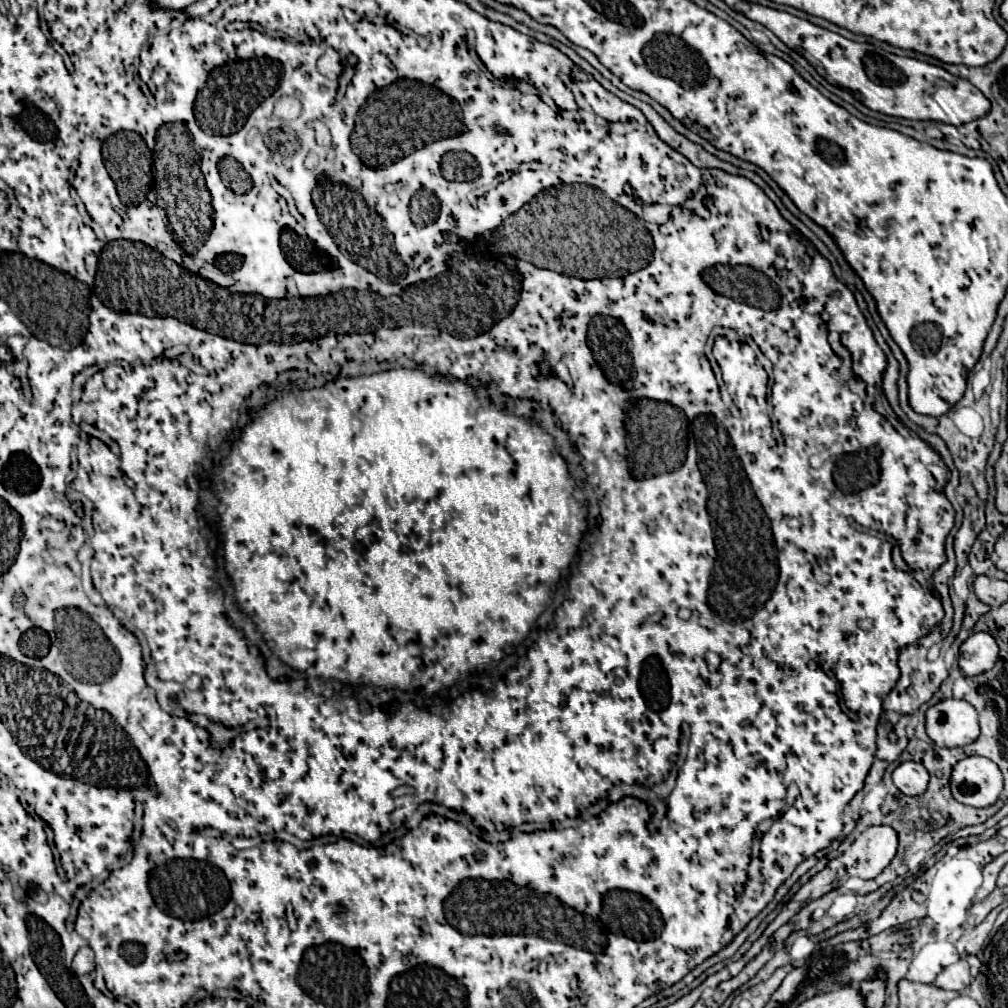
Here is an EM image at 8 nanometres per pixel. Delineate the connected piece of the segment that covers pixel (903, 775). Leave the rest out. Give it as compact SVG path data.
M906 761L900 763L894 773L892 773L894 785L904 793L904 795L922 795L928 789L928 771L922 763L916 761Z

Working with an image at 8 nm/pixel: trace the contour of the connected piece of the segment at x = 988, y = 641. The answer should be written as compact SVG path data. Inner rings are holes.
M974 633L960 645L958 665L966 675L980 675L994 667L998 645L990 633Z

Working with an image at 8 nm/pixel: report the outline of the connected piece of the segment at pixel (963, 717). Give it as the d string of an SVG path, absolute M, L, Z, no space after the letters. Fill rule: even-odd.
M940 701L926 711L926 733L938 747L964 747L980 735L978 713L968 701Z

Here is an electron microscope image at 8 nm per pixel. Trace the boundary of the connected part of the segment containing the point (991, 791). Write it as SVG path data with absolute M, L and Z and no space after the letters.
M964 757L956 763L950 779L956 801L970 807L990 807L1002 791L1002 773L986 757Z

